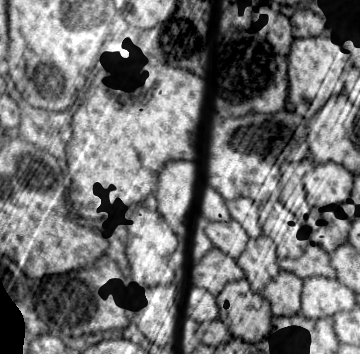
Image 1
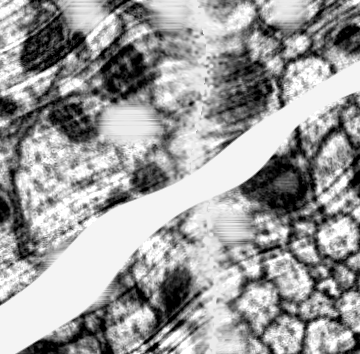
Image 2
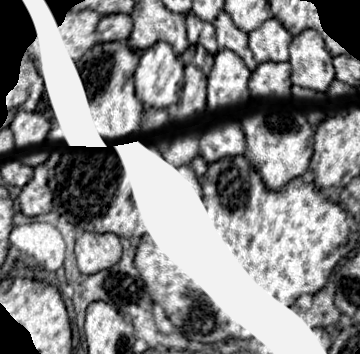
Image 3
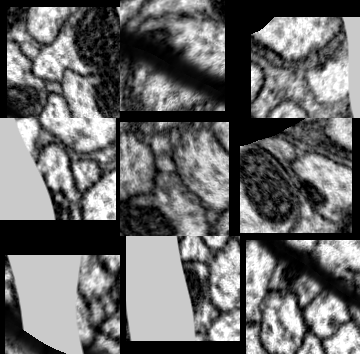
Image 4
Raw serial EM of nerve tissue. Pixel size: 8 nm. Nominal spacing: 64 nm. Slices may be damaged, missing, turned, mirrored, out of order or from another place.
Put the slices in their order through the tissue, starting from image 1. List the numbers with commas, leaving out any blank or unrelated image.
1, 2, 3, 4

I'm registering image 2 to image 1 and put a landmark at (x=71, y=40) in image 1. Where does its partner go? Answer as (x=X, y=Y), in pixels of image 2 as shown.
(x=31, y=76)

